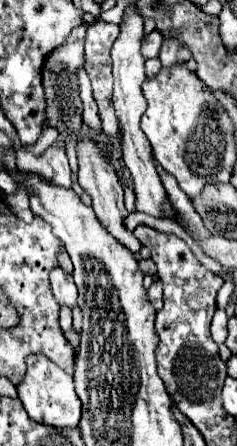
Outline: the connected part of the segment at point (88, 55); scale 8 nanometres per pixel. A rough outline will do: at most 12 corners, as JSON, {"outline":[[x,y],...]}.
{"outline":[[89,24],[85,70],[99,106],[103,132],[121,138],[111,104],[111,54],[119,26]]}

